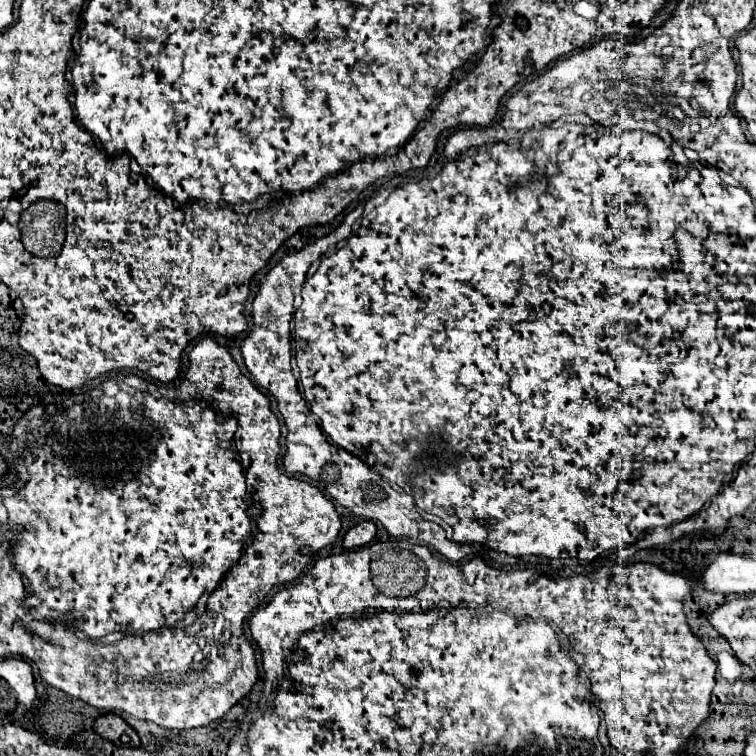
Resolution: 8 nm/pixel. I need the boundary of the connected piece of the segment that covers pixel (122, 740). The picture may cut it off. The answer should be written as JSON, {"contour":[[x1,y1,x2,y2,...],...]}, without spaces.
{"contour":[[101,715,93,725,95,733,109,739,117,747,139,747,139,735,119,715]]}

